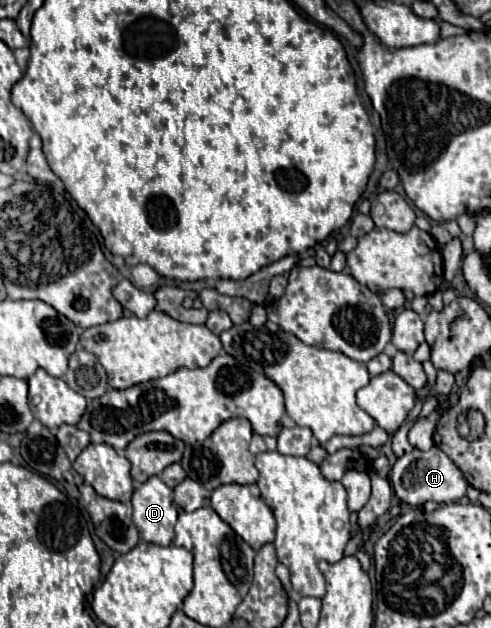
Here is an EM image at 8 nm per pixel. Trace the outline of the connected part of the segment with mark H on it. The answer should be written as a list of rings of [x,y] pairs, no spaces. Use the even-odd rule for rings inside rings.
[[[436,445],[430,451],[412,449],[404,457],[396,459],[396,463],[390,471],[390,483],[392,483],[392,489],[394,489],[396,497],[402,503],[412,505],[412,507],[422,507],[426,501],[456,503],[466,495],[466,489],[468,489],[468,483],[464,485],[464,477],[458,471],[458,467]]]

